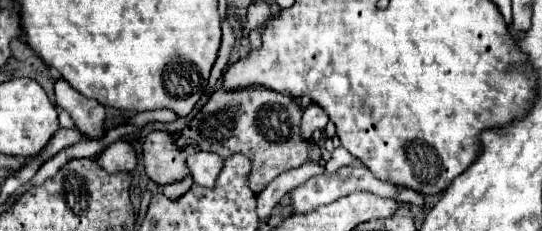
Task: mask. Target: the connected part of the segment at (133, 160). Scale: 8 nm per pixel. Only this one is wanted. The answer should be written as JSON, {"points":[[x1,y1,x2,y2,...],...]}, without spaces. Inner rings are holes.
{"points":[[114,142,110,144,102,156,98,158,98,164,108,170,108,172,132,172,138,164,138,158,136,158,136,150,128,144,128,142]]}

